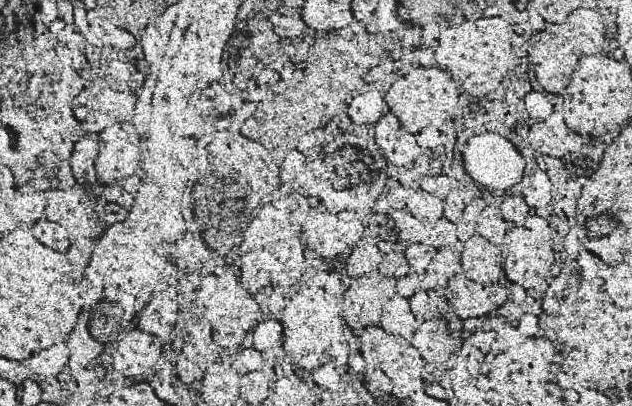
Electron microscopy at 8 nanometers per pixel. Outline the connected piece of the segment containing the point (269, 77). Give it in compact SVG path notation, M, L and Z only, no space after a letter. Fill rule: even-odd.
M270 65L262 67L262 69L260 69L260 73L258 73L258 77L256 77L258 87L270 87L270 85L274 85L278 79L282 79L282 77L280 77L280 71L272 69Z

